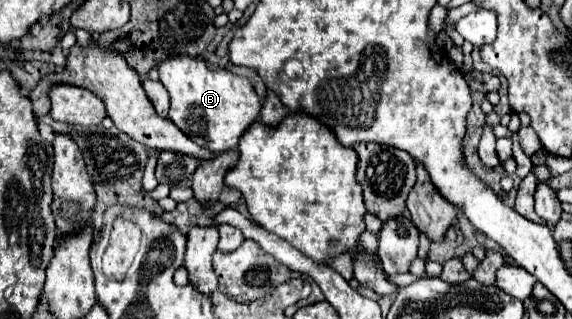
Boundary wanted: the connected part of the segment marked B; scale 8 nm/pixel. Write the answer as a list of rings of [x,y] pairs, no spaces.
[[[172,56],[158,66],[160,82],[170,96],[170,120],[198,146],[216,154],[238,148],[240,136],[260,118],[262,102],[252,84],[228,70],[210,70],[206,60]]]

